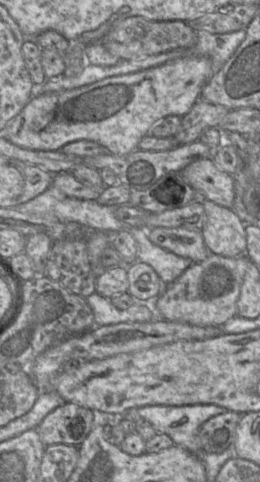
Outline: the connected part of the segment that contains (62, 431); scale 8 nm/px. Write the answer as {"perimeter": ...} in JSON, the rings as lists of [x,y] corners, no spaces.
{"perimeter":[[[65,403],[50,412],[35,429],[45,446],[79,446],[94,426],[94,412],[91,409]]]}

